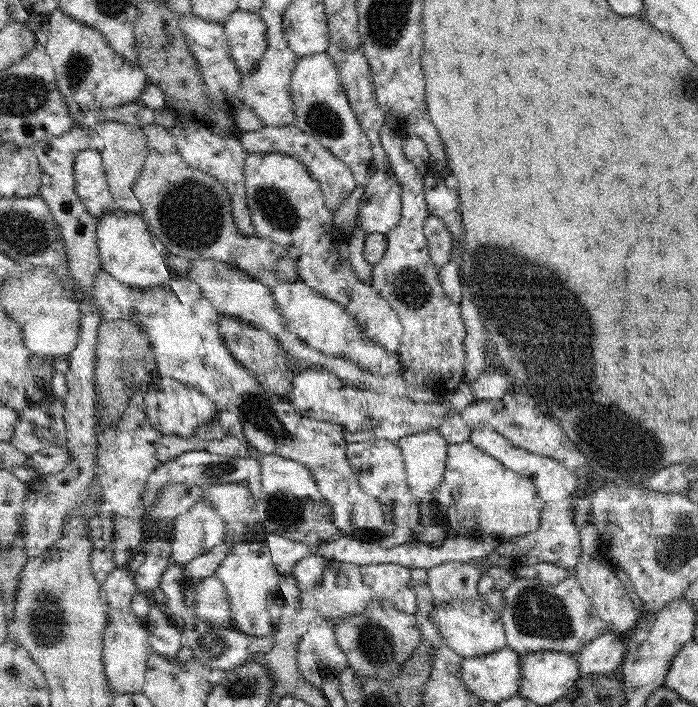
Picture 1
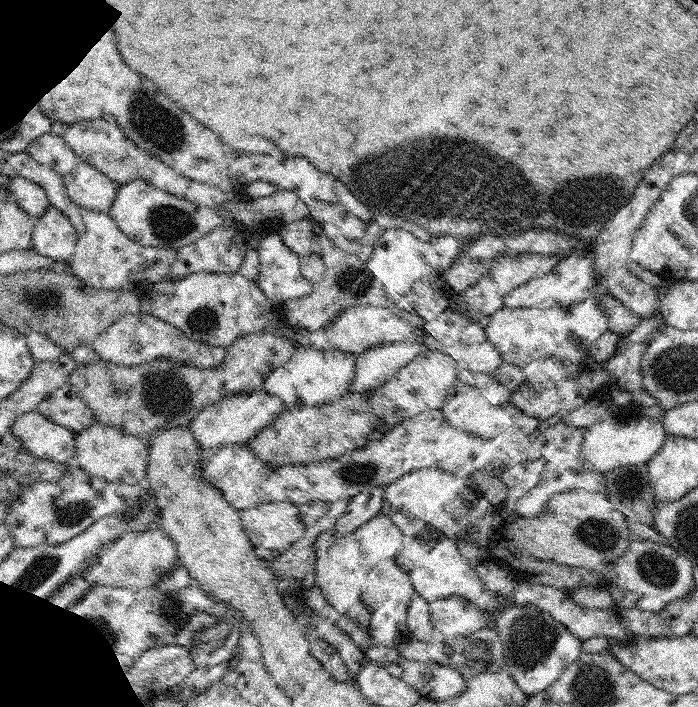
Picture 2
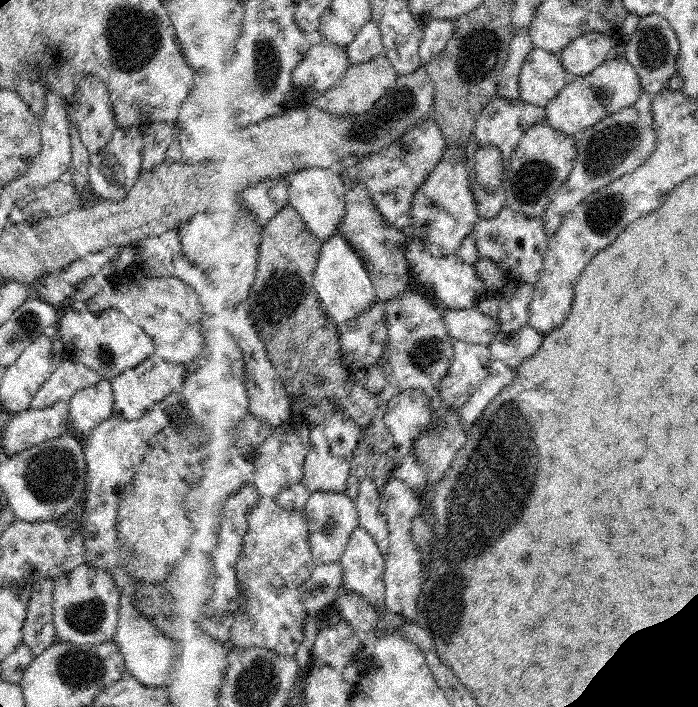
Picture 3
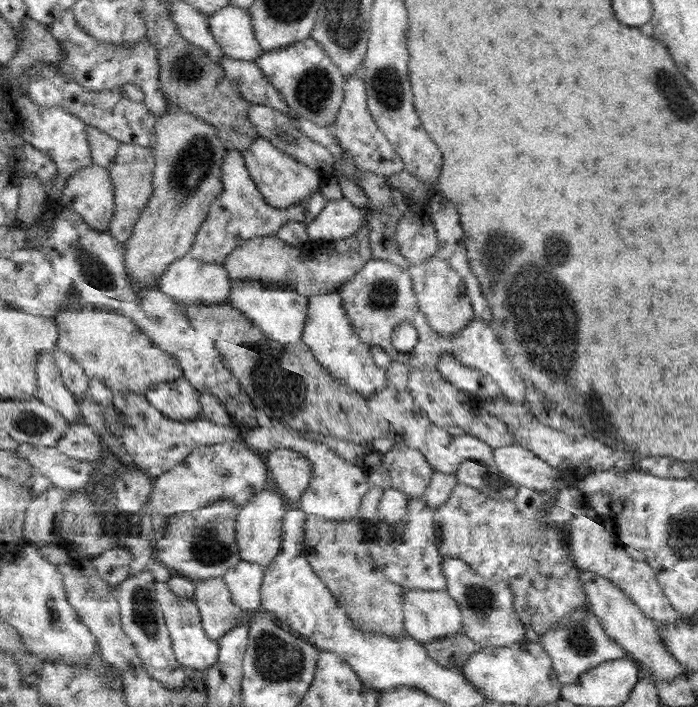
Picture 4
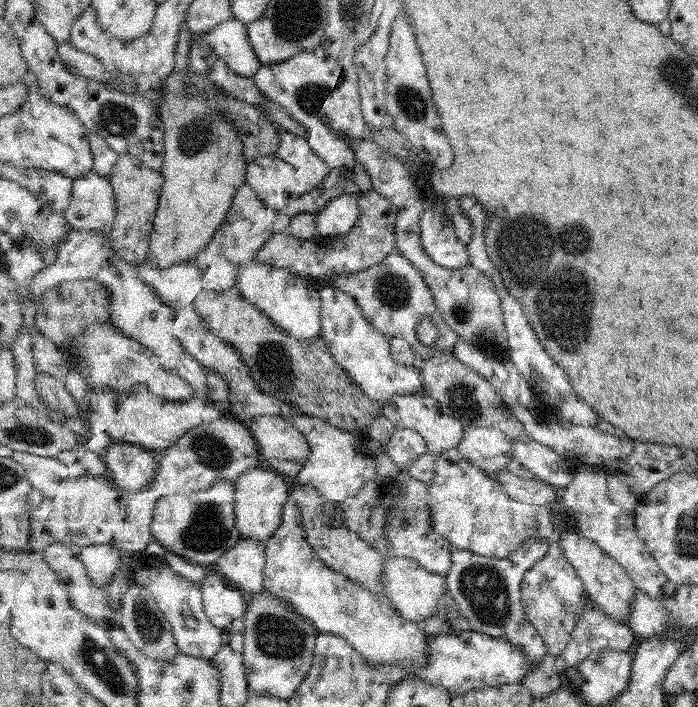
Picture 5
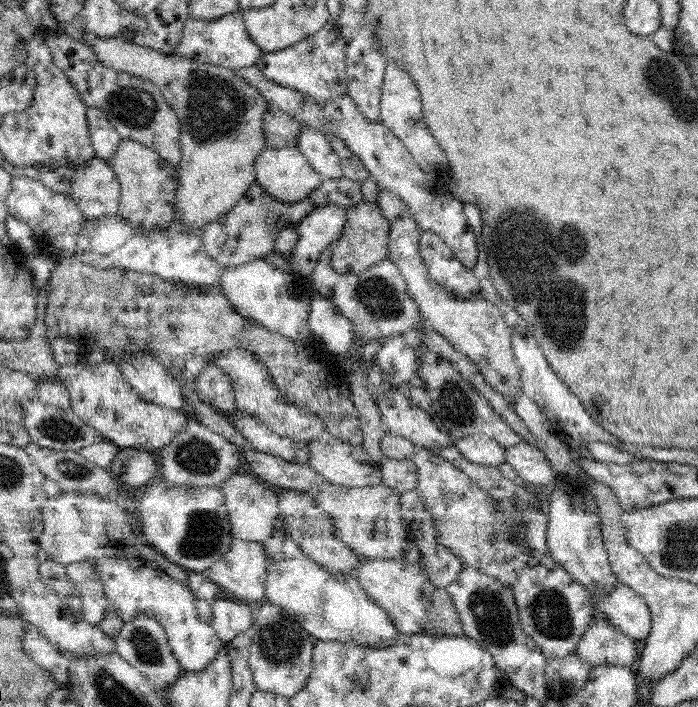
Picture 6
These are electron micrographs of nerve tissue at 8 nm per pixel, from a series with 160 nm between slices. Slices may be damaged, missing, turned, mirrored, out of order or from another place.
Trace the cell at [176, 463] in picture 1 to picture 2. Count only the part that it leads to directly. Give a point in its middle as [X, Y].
[365, 506]

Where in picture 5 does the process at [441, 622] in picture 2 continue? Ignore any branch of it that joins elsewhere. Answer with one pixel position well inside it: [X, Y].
[244, 565]

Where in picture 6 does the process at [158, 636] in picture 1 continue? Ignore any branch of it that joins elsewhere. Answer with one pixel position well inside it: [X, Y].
[136, 590]

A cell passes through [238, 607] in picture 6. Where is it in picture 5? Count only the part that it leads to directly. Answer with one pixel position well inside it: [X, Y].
[222, 605]

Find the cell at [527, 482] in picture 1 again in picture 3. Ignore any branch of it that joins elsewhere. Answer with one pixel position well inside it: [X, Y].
[332, 519]

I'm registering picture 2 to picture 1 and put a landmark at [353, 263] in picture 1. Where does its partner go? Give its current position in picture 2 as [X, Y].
[305, 304]

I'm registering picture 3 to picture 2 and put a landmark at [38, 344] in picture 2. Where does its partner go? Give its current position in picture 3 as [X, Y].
[433, 36]

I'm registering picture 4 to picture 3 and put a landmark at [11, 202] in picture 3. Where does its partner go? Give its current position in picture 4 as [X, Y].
[30, 534]

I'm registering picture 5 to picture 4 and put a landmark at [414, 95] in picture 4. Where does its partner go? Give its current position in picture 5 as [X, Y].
[431, 90]

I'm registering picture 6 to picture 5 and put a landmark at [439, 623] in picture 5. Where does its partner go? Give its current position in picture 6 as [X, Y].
[433, 633]

